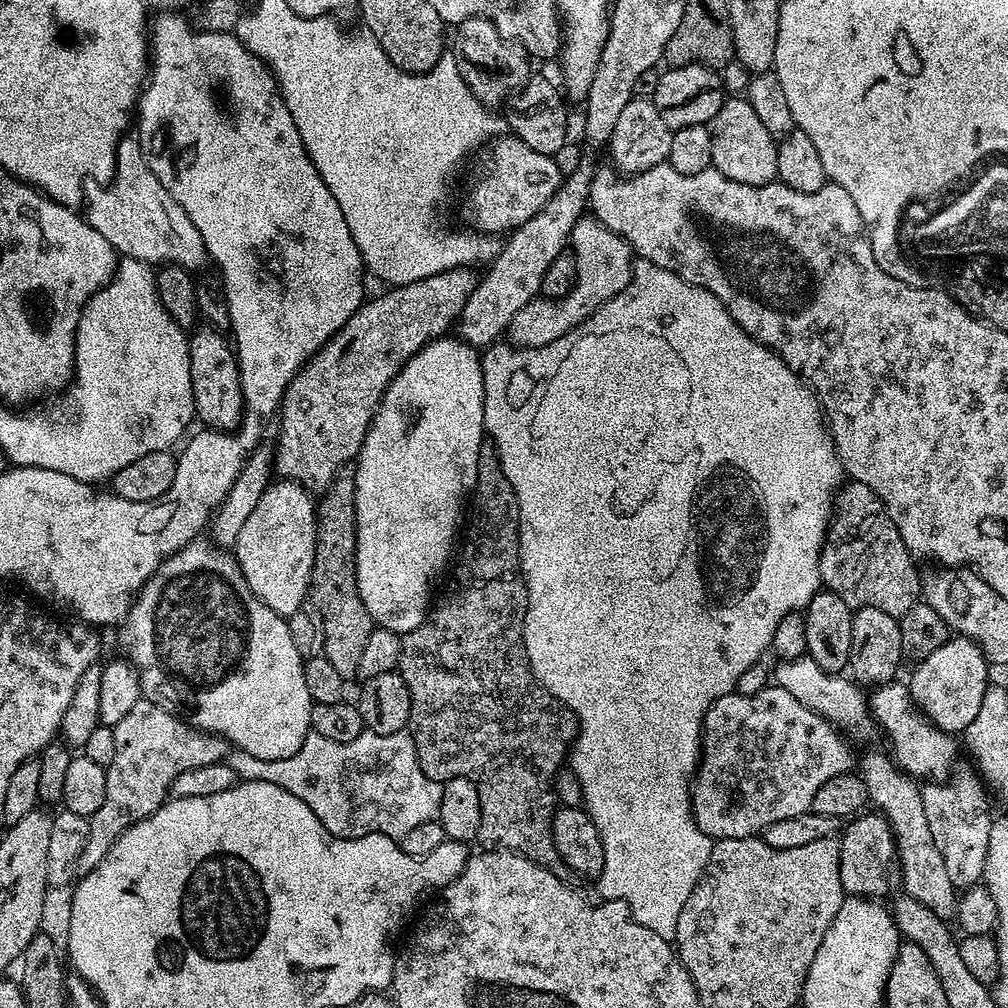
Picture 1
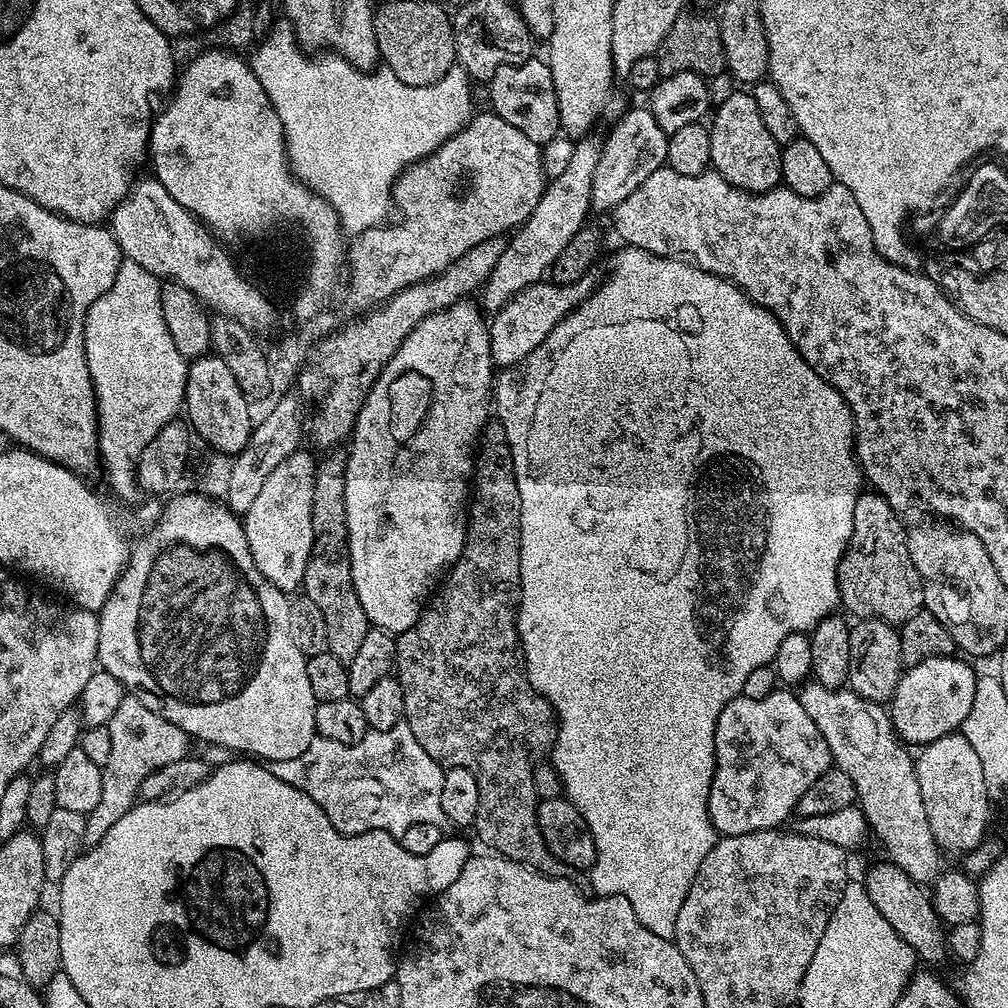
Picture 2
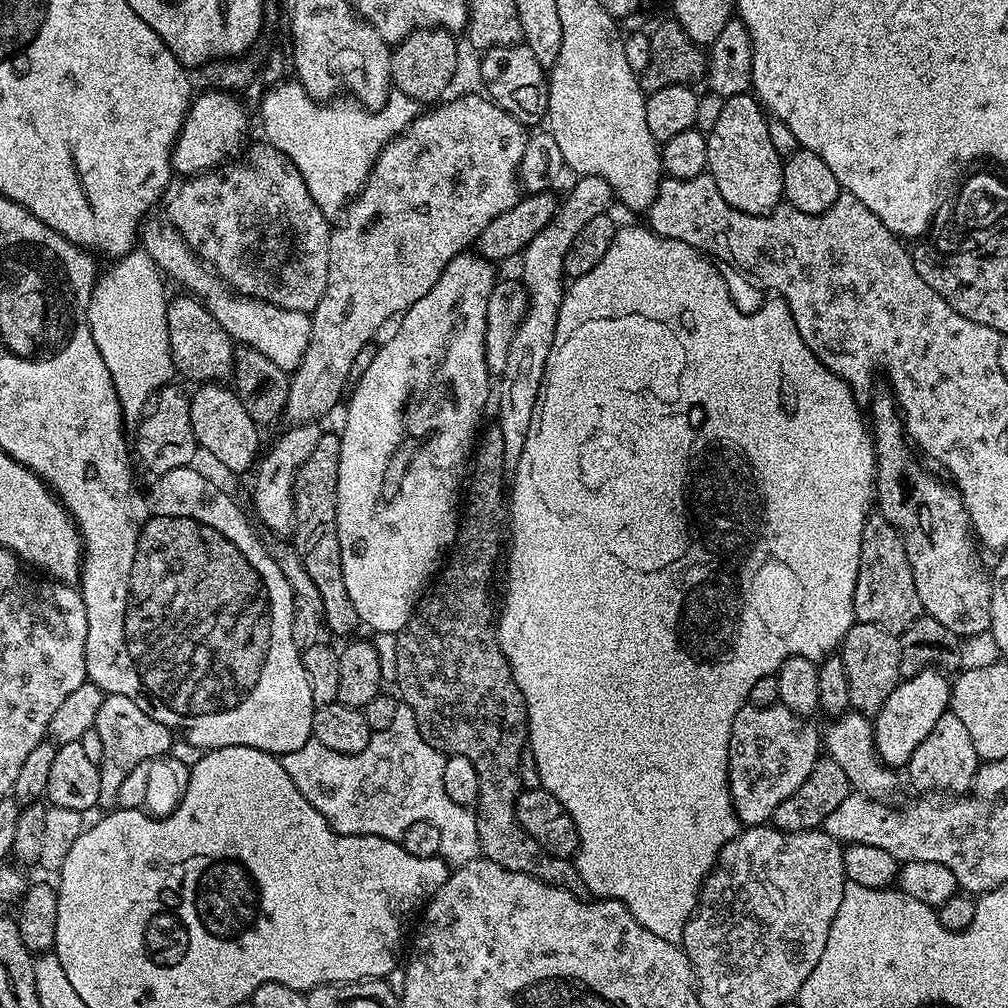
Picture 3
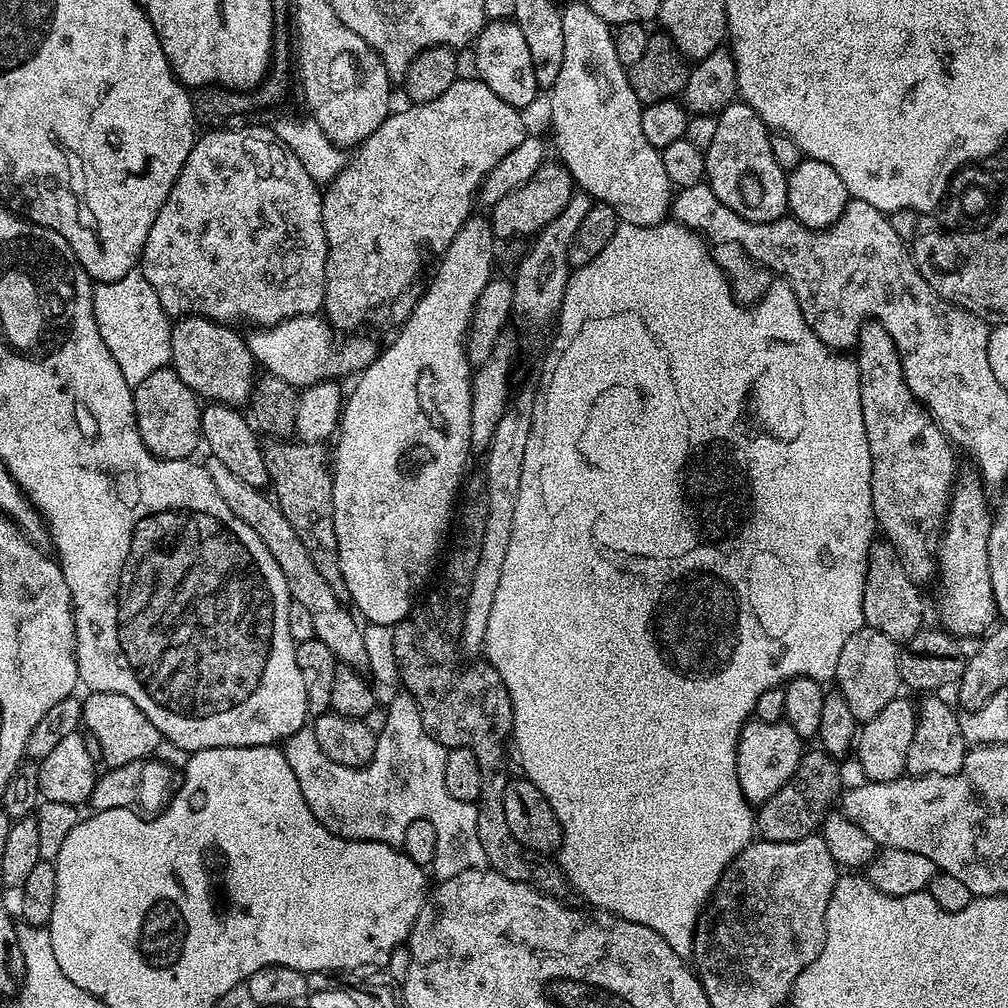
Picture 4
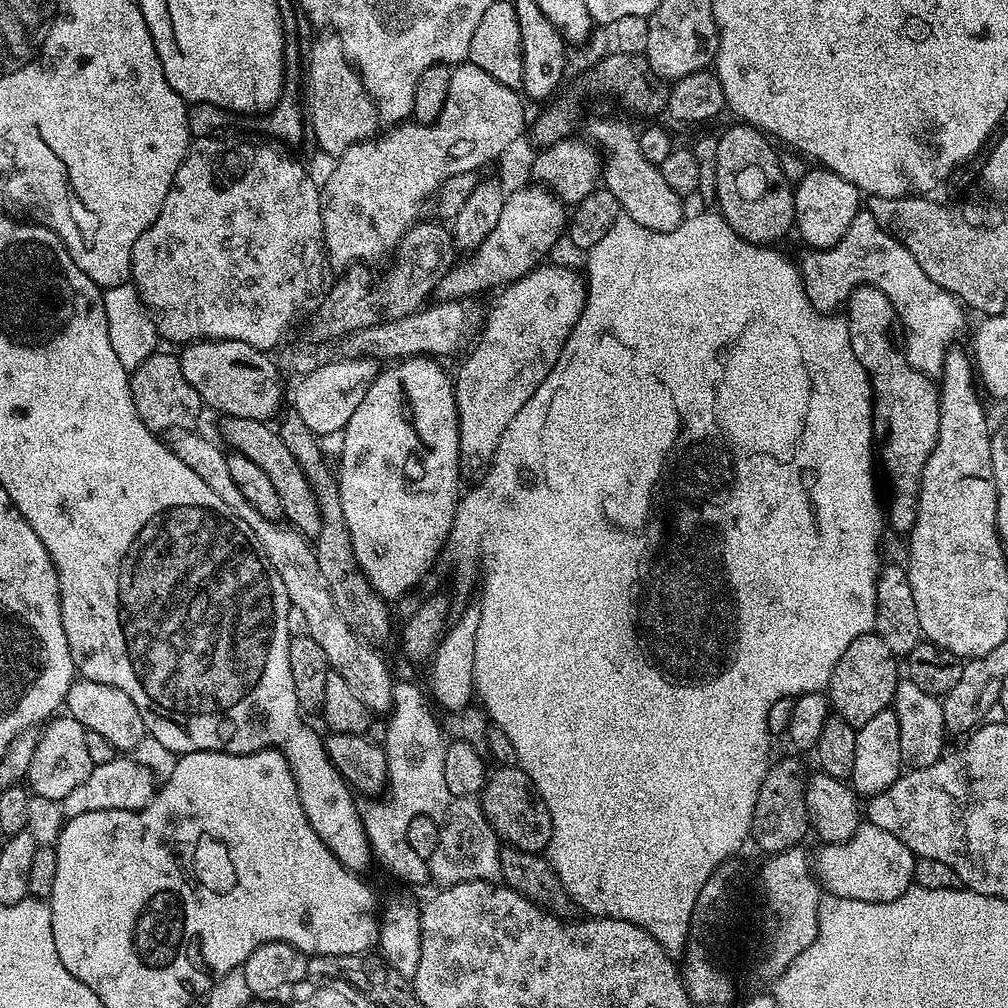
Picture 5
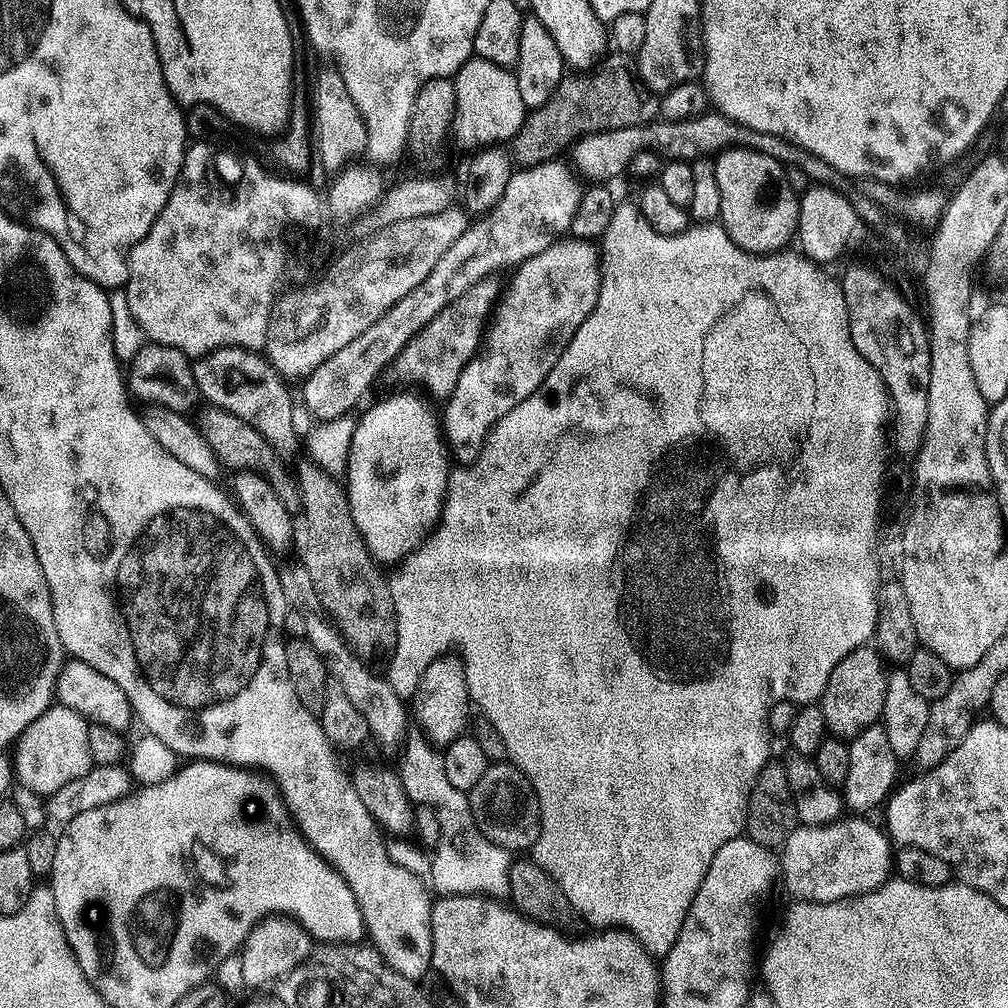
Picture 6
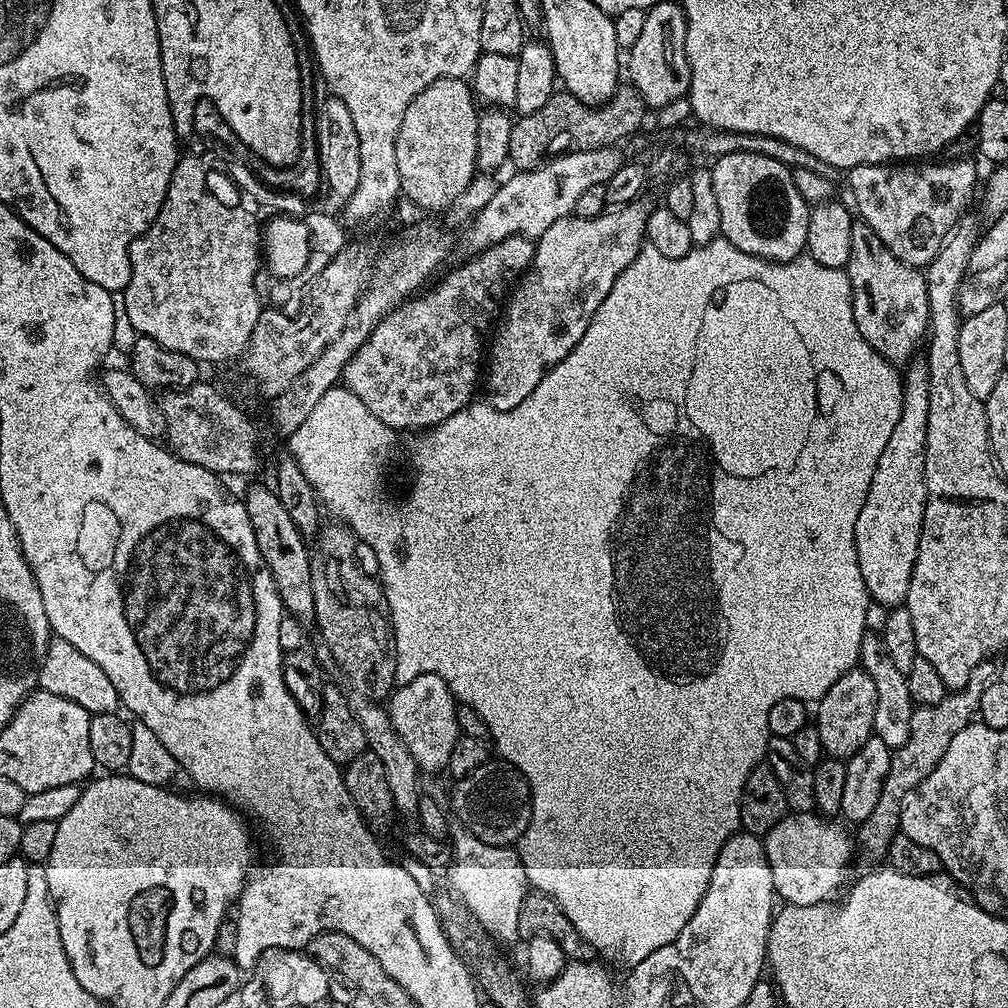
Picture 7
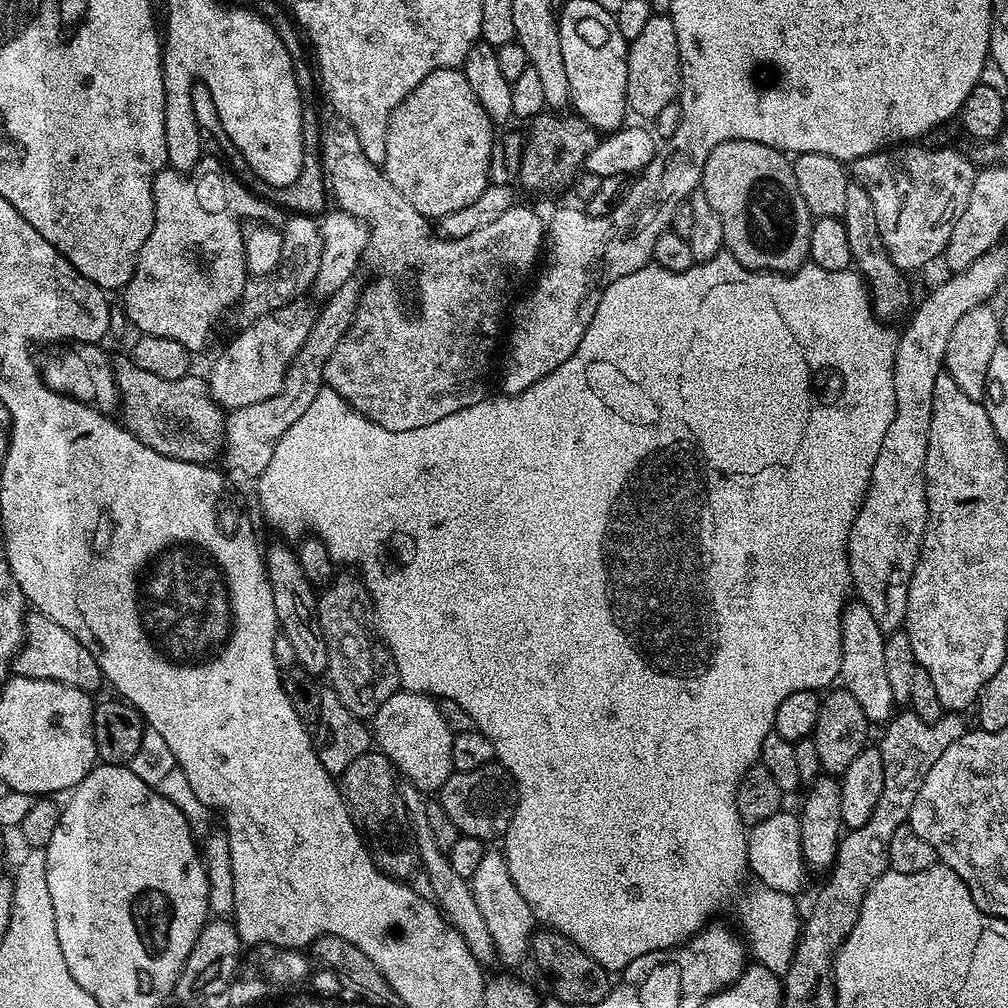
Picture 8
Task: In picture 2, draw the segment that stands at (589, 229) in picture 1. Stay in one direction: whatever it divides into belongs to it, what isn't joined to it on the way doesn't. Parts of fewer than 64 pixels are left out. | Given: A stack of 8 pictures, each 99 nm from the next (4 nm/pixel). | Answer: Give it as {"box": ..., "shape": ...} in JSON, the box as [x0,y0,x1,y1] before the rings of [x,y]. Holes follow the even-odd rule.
{"box":[488,274,598,370],"shape":[[[592,274],[583,276],[578,282],[565,288],[541,282],[517,292],[506,308],[506,312],[512,316],[496,314],[490,320],[488,337],[490,338],[493,365],[500,370],[515,369],[515,364],[516,367],[523,365],[530,353],[535,352],[537,346],[544,342],[544,339],[550,334],[550,330],[554,330],[554,326],[558,326],[582,301],[592,295],[598,284],[598,280],[595,280],[594,277],[595,275]]]}

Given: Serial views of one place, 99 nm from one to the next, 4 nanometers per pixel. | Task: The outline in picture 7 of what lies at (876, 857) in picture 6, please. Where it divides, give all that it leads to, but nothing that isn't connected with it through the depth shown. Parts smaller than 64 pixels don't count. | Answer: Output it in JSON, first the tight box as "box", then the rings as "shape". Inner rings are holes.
{"box":[764,814,854,908],"shape":[[[786,814],[769,832],[764,833],[764,860],[770,866],[770,878],[776,887],[776,896],[784,904],[793,904],[799,908],[820,906],[822,902],[844,880],[844,871],[848,868],[848,855],[853,855],[854,844],[836,824],[819,824],[812,814]]]}

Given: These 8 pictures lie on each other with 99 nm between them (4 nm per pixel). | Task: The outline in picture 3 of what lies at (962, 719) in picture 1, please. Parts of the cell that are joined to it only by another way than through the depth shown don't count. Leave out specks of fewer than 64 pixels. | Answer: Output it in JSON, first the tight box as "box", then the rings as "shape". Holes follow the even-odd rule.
{"box":[872,668,951,770],"shape":[[[934,668],[901,679],[894,694],[886,698],[886,706],[878,710],[872,725],[873,742],[880,763],[893,770],[903,769],[910,762],[914,750],[922,746],[926,734],[934,730],[934,722],[938,722],[938,718],[949,711],[951,694],[949,677]]]}

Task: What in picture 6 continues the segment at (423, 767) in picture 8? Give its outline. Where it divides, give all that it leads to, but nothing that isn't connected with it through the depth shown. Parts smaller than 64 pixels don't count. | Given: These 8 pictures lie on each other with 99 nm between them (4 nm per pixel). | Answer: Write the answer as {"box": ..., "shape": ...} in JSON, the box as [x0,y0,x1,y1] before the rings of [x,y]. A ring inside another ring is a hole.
{"box":[410,654,468,746],"shape":[[[449,654],[440,656],[420,676],[415,694],[410,697],[410,716],[424,739],[433,746],[446,746],[454,738],[465,735],[468,724],[468,687],[464,666],[458,656]]]}

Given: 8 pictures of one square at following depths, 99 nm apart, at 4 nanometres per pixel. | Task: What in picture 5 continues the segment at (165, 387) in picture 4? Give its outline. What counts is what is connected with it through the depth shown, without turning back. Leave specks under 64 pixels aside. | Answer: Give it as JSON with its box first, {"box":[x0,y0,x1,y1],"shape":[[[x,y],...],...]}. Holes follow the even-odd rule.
{"box":[130,350,202,434],"shape":[[[163,350],[153,352],[150,358],[146,358],[146,362],[142,362],[138,367],[131,369],[130,379],[132,382],[132,397],[134,398],[134,406],[138,410],[138,414],[142,418],[142,422],[151,432],[157,434],[175,434],[181,430],[192,430],[197,427],[196,419],[202,411],[202,403],[200,396],[190,383],[186,382],[186,377],[182,374],[182,366],[180,365],[179,355]]]}

